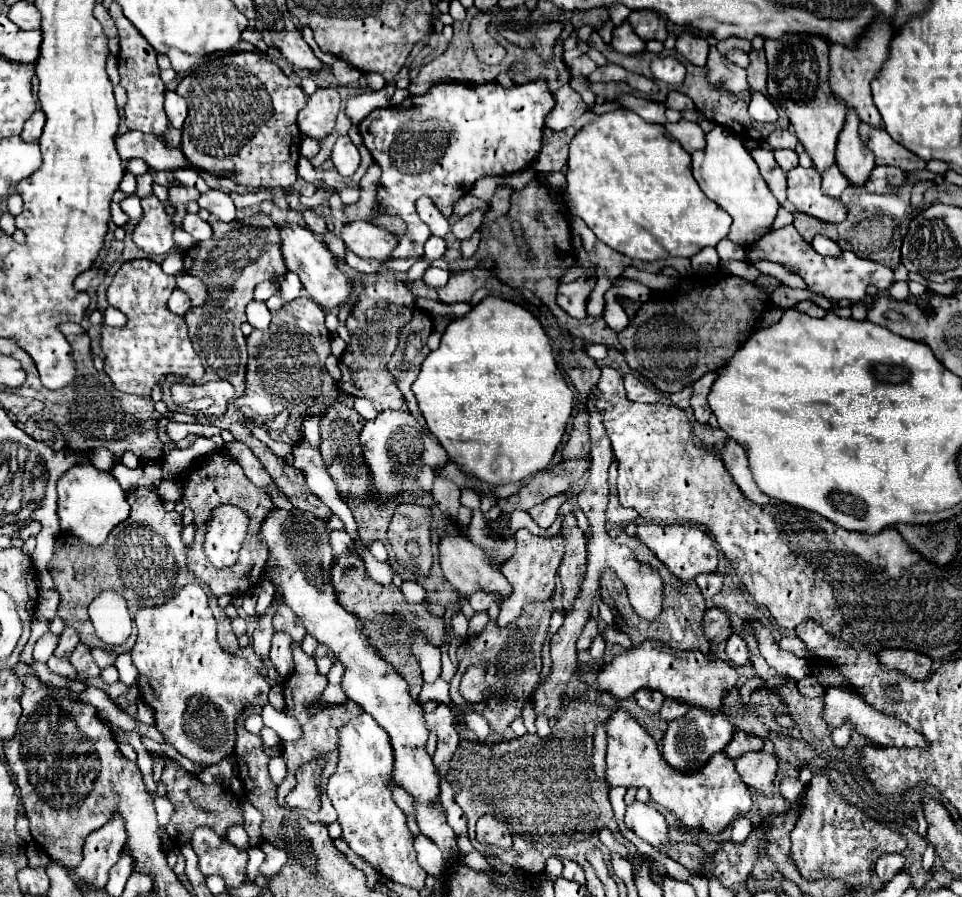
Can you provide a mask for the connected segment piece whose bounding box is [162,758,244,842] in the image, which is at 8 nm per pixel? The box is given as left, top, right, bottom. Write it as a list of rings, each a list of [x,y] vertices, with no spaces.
[[[168,758],[168,762],[166,762],[162,782],[166,784],[168,800],[174,804],[172,820],[166,826],[166,832],[174,842],[190,842],[192,830],[196,826],[210,826],[220,838],[226,838],[228,828],[234,826],[234,824],[242,824],[242,820],[244,820],[240,802],[234,798],[234,794],[228,788],[224,788],[220,784],[206,786],[206,784],[198,782],[194,776],[184,772],[178,766],[178,762],[172,760],[172,758]]]

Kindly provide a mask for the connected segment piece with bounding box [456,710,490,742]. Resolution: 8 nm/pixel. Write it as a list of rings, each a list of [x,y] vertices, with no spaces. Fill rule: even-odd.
[[[456,710],[456,716],[460,716],[460,714],[462,714],[462,720],[466,722],[466,726],[476,732],[478,740],[480,740],[480,742],[486,742],[486,736],[490,734],[490,726],[488,726],[488,722],[484,720],[484,716],[480,716],[480,714],[472,712],[472,710],[462,710],[462,712]]]

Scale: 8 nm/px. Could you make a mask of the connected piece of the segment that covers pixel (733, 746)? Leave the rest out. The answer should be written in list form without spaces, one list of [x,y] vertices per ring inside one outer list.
[[[736,730],[732,742],[726,746],[724,752],[726,752],[732,760],[736,760],[736,758],[740,758],[740,754],[762,750],[762,746],[764,746],[764,740],[762,740],[762,738],[758,738],[758,736],[754,736],[754,734],[746,734],[746,732],[742,732],[742,730]]]

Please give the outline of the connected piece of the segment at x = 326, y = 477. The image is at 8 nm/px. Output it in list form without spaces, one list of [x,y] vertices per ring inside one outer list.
[[[300,440],[296,446],[294,446],[294,468],[298,468],[304,476],[306,476],[306,482],[308,482],[308,488],[312,494],[316,494],[332,512],[340,514],[340,520],[344,522],[344,530],[356,539],[355,550],[361,555],[365,546],[359,540],[357,524],[354,522],[354,516],[348,508],[346,502],[342,502],[338,490],[336,490],[336,484],[332,482],[330,474],[326,472],[326,466],[324,466],[324,460],[320,456],[318,450],[310,448],[306,440]]]

